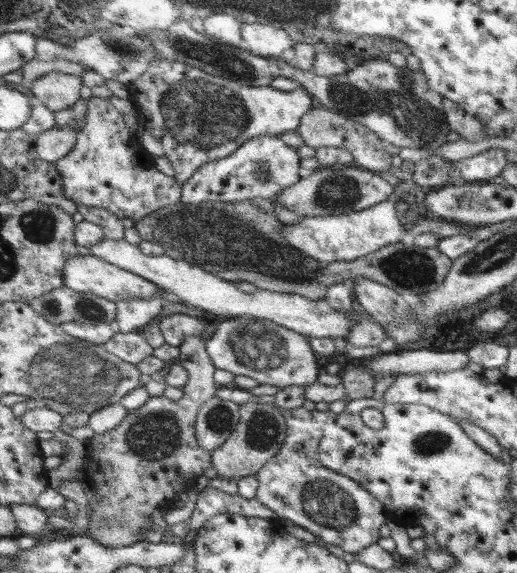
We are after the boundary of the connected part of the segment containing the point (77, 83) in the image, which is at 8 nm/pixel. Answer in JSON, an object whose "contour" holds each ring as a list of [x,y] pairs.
{"contour":[[[52,72],[31,82],[30,88],[54,112],[63,111],[80,101],[84,80],[80,76],[65,72]]]}

